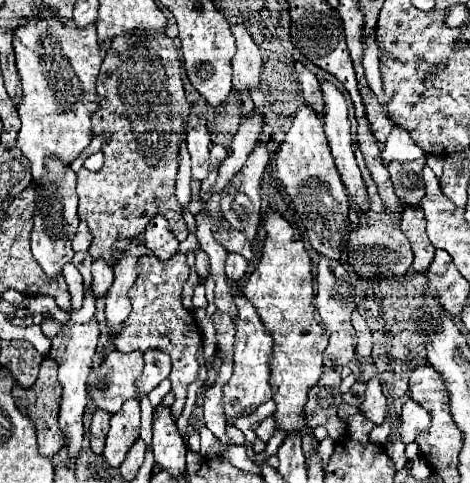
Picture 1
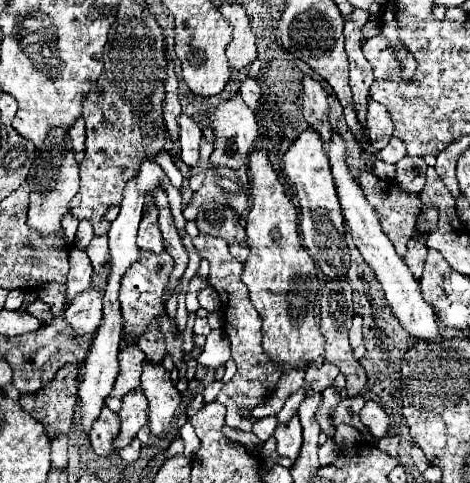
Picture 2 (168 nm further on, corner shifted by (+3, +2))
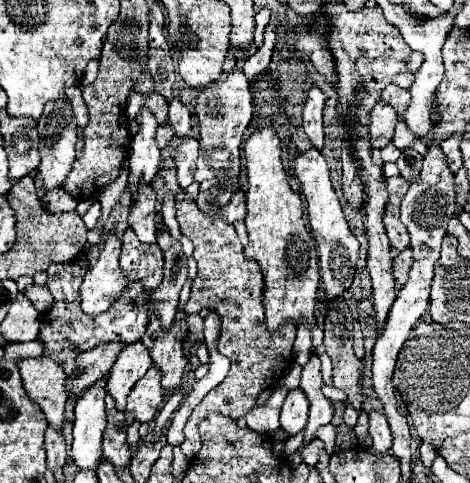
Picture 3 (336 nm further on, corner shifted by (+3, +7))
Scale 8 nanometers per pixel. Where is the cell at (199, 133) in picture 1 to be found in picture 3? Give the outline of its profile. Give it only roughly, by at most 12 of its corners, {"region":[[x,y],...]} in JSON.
{"region":[[179,98],[169,102],[175,136],[191,132],[191,112]]}

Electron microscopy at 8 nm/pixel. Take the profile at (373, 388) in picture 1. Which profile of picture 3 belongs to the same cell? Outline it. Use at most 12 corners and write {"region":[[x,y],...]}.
{"region":[[369,412],[369,434],[377,454],[391,448],[391,428],[383,412]]}

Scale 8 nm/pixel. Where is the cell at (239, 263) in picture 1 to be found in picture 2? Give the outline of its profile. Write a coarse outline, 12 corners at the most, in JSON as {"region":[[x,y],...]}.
{"region":[[245,241],[229,243],[229,251],[237,261],[249,257],[249,247]]}

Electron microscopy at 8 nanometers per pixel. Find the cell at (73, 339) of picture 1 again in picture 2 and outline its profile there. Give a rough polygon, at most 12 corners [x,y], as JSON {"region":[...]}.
{"region":[[91,285],[65,311],[75,335],[103,319],[103,287]]}

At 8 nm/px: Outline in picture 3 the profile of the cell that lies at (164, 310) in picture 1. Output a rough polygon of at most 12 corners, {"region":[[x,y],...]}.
{"region":[[123,234],[121,272],[153,292],[163,280],[163,254]]}

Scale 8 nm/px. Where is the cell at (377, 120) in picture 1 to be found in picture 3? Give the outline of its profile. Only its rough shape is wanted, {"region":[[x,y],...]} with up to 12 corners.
{"region":[[385,102],[371,110],[369,140],[373,148],[391,142],[397,114]]}

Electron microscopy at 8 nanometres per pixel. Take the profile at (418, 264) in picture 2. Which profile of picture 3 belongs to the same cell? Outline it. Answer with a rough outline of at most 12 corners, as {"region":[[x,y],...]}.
{"region":[[401,250],[393,260],[393,276],[397,286],[407,282],[413,252]]}

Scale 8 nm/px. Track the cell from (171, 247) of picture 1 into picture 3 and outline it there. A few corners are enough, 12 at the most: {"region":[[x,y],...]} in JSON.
{"region":[[141,184],[129,226],[143,244],[155,244],[157,196]]}

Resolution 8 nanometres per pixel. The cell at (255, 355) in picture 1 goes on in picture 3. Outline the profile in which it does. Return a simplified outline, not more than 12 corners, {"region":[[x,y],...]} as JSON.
{"region":[[175,196],[199,272],[185,312],[221,316],[227,378],[193,410],[245,418],[293,362],[293,324],[265,328],[263,274],[231,224]]}

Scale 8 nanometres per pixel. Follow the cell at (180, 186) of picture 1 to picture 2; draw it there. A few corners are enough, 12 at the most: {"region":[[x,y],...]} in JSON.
{"region":[[169,53],[163,117],[173,143],[179,143],[177,117],[181,113],[177,97],[177,77]]}

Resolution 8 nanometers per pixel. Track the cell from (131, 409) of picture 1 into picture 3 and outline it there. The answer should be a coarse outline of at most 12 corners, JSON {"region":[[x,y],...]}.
{"region":[[151,366],[127,396],[127,424],[151,422],[163,402]]}

